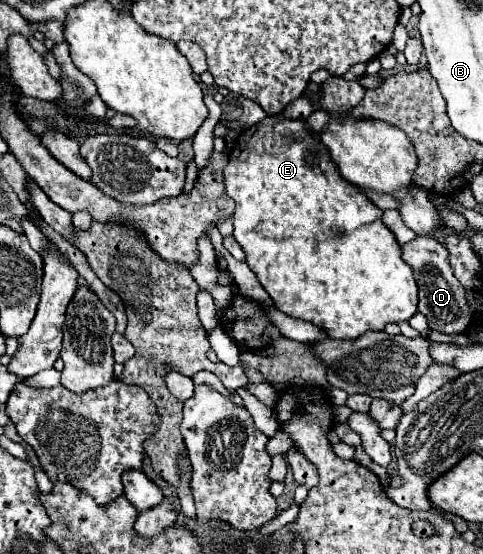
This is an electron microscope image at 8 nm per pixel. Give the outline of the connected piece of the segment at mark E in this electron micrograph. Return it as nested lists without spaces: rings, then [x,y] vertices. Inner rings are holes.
[[[267,116],[263,122],[247,128],[229,154],[225,190],[237,206],[233,236],[245,252],[247,266],[279,312],[315,324],[333,340],[359,338],[369,330],[383,330],[389,322],[405,322],[417,312],[413,272],[401,260],[401,248],[393,232],[381,222],[383,212],[363,192],[341,178],[329,150],[307,130],[303,120],[275,120]],[[353,230],[357,230],[357,238],[333,242]]]

